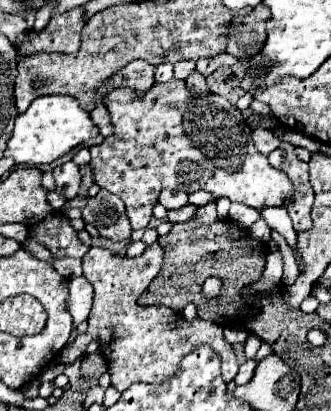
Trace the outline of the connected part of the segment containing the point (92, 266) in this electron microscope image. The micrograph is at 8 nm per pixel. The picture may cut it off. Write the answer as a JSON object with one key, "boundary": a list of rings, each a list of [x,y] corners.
{"boundary":[[[159,243],[149,245],[145,249],[145,253],[139,255],[139,257],[123,257],[123,255],[117,255],[117,253],[113,253],[105,247],[91,247],[89,253],[83,257],[83,277],[95,289],[93,309],[91,309],[91,315],[89,315],[89,329],[83,335],[77,335],[75,341],[71,345],[67,345],[55,357],[55,363],[63,363],[67,367],[69,361],[75,361],[77,357],[85,355],[85,349],[91,341],[99,341],[99,349],[101,349],[101,353],[107,361],[109,373],[111,373],[111,387],[115,387],[117,391],[123,393],[133,383],[163,383],[165,379],[169,379],[175,373],[179,361],[187,353],[191,353],[199,345],[211,345],[221,355],[221,372],[224,381],[226,383],[233,381],[239,365],[237,365],[233,345],[227,343],[225,337],[223,337],[223,327],[221,325],[211,323],[211,321],[203,321],[199,317],[195,317],[193,321],[187,321],[183,315],[179,315],[177,311],[173,311],[169,307],[139,307],[137,305],[139,293],[143,293],[147,289],[147,285],[157,275],[157,269],[161,269],[161,265],[163,265],[163,249],[159,247]]]}

